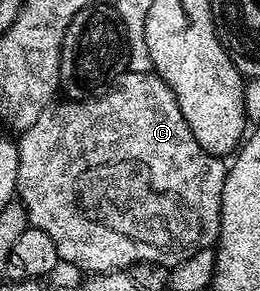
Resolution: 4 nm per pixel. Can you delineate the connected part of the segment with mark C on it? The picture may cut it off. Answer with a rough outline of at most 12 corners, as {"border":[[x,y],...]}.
{"border":[[157,73],[54,101],[16,197],[89,274],[172,268],[227,166]]}

